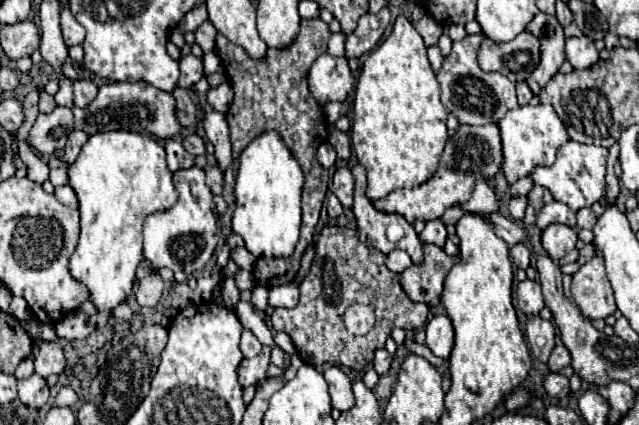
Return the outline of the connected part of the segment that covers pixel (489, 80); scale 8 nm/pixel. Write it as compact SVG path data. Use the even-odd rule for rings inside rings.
M467 35L463 41L453 43L453 51L447 59L443 59L443 67L437 75L439 85L443 85L443 105L447 111L459 117L463 125L489 125L497 123L505 113L517 107L515 83L511 83L501 73L485 73L477 65L475 51L481 45L483 35Z

